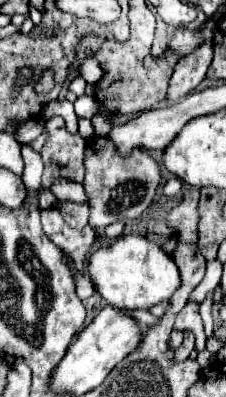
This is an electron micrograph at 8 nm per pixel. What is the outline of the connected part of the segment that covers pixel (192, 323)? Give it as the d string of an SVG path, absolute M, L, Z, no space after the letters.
M189 302L185 304L185 308L177 314L177 320L175 320L175 328L177 330L183 330L183 332L193 332L195 334L195 350L191 352L189 358L197 358L197 354L201 350L205 350L205 344L207 344L207 336L203 332L203 322L201 322L201 316L199 316L199 304L195 302Z

